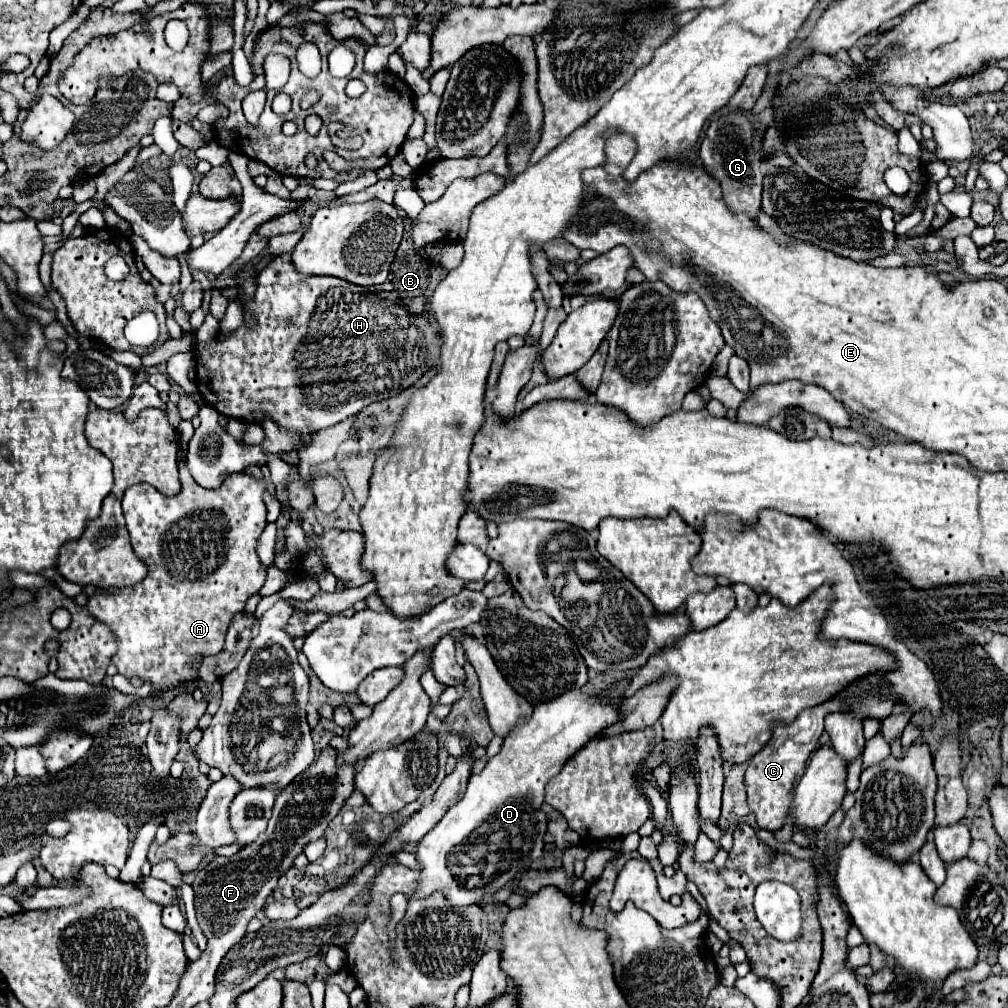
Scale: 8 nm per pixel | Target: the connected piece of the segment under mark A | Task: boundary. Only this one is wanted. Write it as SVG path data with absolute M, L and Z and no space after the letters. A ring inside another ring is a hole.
M185 463L179 467L183 467L179 468L182 489L177 495L165 497L151 485L133 485L123 497L131 545L135 555L147 565L147 577L133 587L117 589L113 593L95 591L87 603L87 609L95 619L117 631L119 651L113 665L117 665L119 673L127 679L137 677L151 683L151 697L163 697L167 691L195 681L197 671L191 667L191 659L217 655L223 649L225 633L233 617L239 611L245 611L247 599L265 583L265 569L259 563L255 547L267 525L267 511L261 499L267 483L241 473L229 475L217 489L203 489L195 483Z

